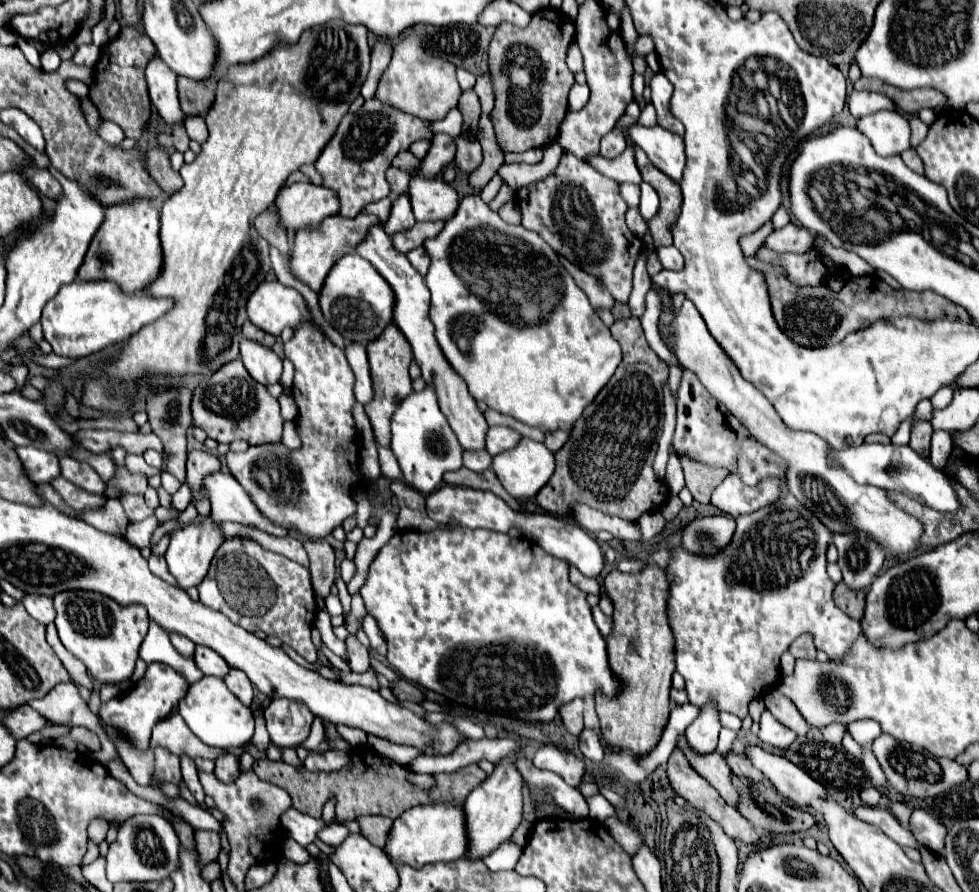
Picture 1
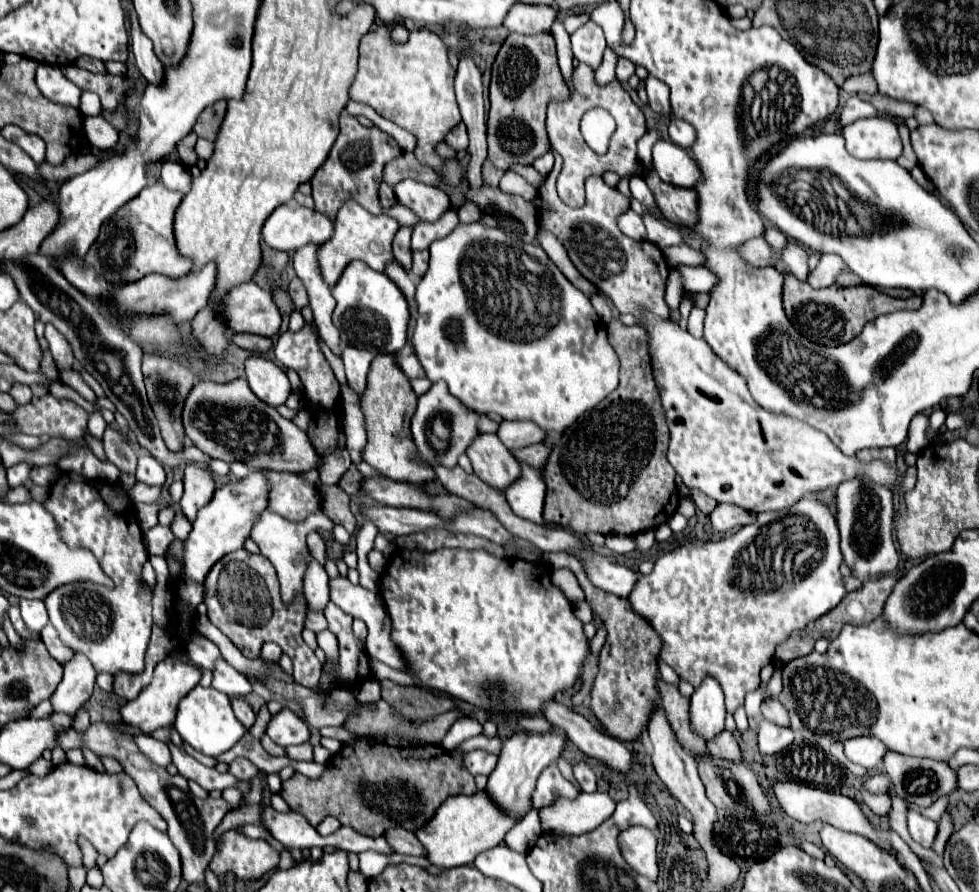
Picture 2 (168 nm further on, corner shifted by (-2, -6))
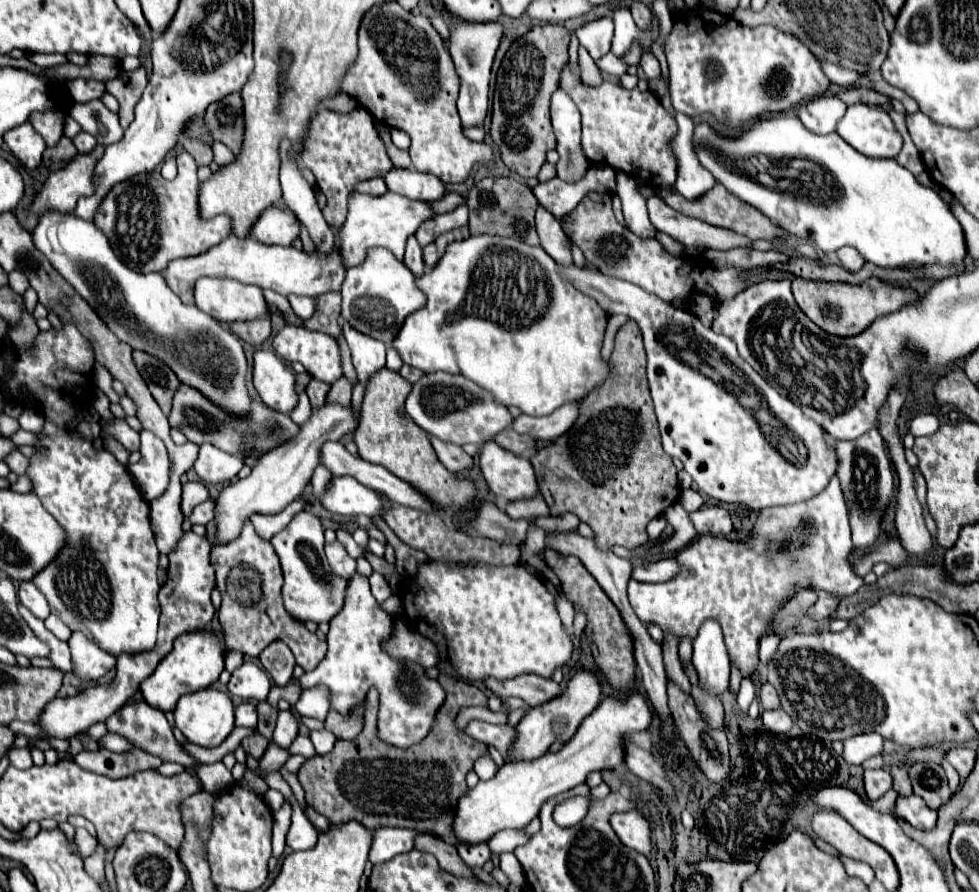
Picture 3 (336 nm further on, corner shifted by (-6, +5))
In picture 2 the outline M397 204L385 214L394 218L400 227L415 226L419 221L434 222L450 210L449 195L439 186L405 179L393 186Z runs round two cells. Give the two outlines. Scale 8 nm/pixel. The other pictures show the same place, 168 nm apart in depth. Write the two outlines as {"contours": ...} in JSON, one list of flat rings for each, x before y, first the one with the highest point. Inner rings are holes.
{"contours":[[[405,179,393,186,397,203,409,208,419,221,434,222,450,210,449,195,439,186]],[[399,203,395,204,395,206,392,206,391,208,388,208,385,211,385,214,391,216,391,218,394,218,400,227,413,227,419,222,416,215,409,211,409,208,406,208,406,206,402,206,402,204]]]}

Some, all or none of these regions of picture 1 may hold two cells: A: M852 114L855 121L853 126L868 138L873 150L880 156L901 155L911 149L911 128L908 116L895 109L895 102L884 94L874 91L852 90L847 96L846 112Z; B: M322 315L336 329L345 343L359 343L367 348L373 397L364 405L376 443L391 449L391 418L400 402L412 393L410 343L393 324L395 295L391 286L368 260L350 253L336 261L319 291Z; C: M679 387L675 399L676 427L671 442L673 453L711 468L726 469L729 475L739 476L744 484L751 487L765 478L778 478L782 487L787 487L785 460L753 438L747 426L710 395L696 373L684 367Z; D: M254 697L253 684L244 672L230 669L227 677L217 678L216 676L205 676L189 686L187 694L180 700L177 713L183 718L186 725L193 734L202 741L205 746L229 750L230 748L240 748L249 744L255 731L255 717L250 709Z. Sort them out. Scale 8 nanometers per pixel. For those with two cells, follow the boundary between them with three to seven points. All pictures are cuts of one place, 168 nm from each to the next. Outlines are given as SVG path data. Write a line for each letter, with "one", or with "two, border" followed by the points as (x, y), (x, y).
A: two, border (894, 109), (879, 109), (867, 113), (855, 121)
B: two, border (392, 323), (378, 335), (365, 345)
C: one
D: two, border (223, 678), (225, 685), (249, 707)

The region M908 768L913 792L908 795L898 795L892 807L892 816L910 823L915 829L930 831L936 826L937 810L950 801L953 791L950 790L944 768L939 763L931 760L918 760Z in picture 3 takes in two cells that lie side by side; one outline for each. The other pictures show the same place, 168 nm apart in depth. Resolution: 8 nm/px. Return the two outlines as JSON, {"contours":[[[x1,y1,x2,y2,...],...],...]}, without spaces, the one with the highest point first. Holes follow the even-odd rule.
{"contours":[[[918,760,909,766,909,779,913,792,922,797,928,807,938,810,953,796,944,768,931,760]],[[914,792,908,795,898,795,892,807,892,816,910,823,912,827,921,831,930,831,937,822,937,810,928,807,922,797]]]}

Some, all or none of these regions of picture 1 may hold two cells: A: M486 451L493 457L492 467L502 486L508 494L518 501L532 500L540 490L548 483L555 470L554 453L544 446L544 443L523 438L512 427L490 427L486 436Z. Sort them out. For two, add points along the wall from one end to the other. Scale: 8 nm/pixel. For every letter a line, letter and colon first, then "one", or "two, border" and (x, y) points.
A: two, border (521, 437), (516, 445), (493, 457)

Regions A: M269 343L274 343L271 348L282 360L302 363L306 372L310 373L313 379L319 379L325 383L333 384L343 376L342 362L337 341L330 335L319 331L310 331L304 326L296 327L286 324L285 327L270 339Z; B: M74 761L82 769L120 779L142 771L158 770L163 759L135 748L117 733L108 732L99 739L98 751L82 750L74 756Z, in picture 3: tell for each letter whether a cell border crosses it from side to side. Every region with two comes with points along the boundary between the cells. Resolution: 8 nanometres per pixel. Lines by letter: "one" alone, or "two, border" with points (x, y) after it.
A: one
B: two, border (134, 747), (121, 752), (99, 748)

